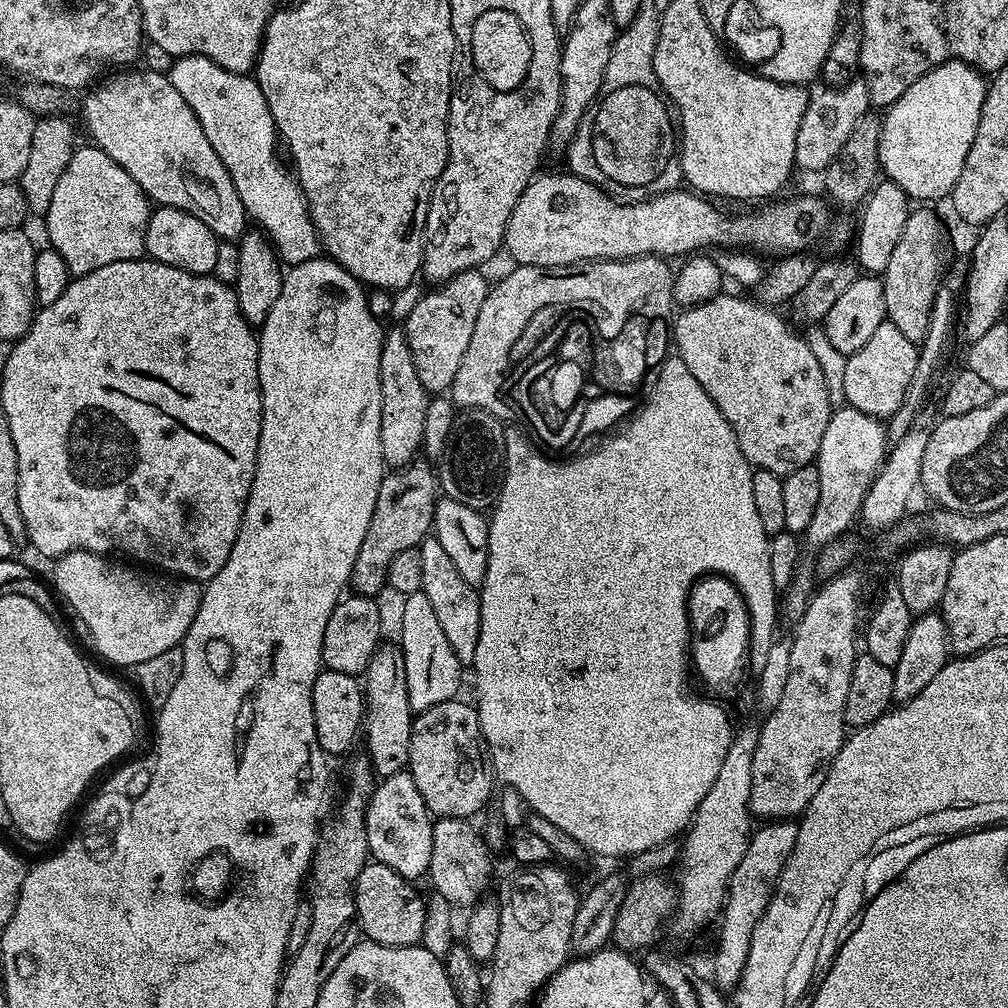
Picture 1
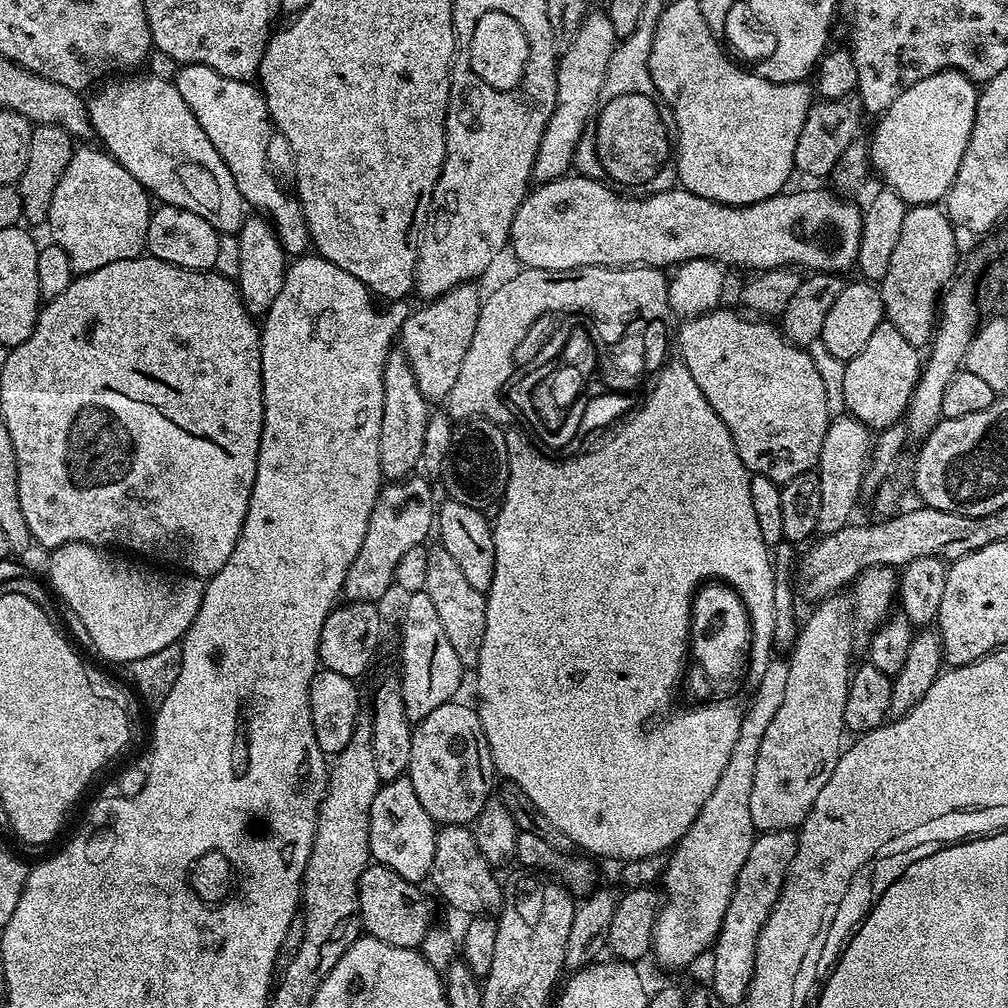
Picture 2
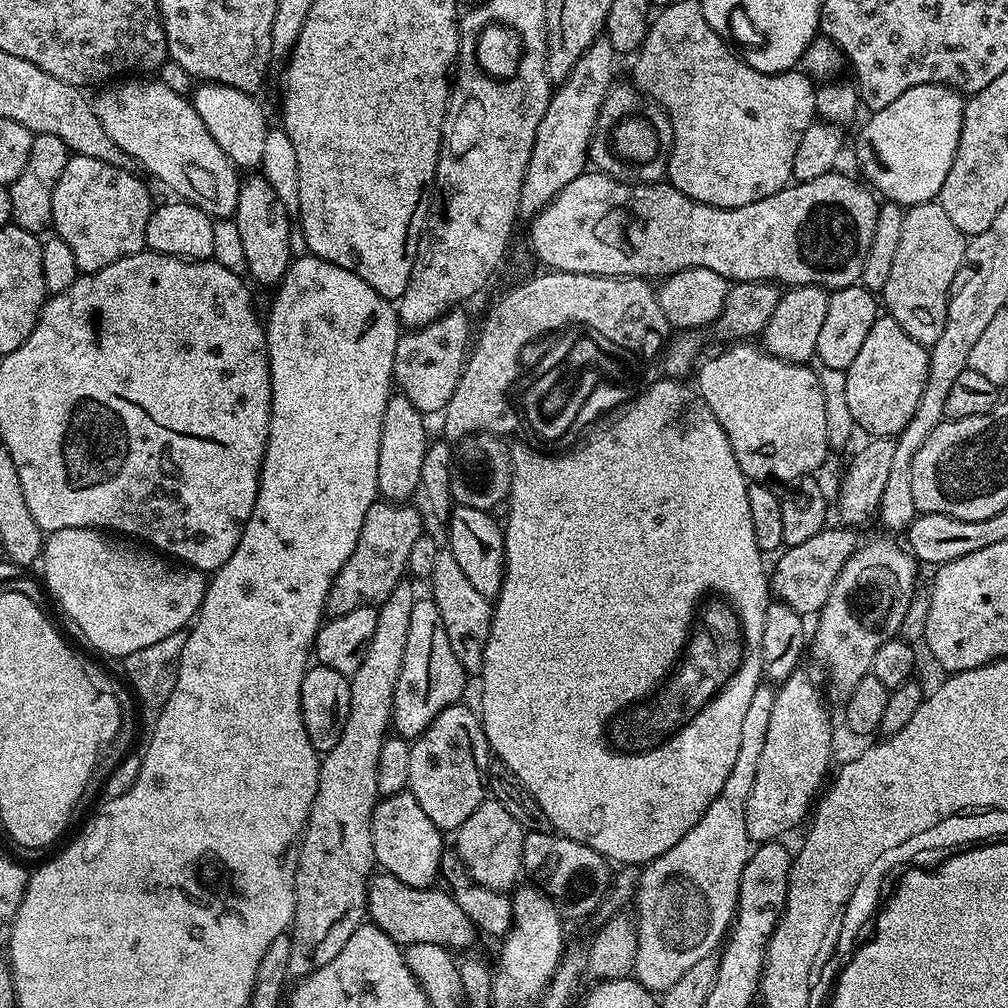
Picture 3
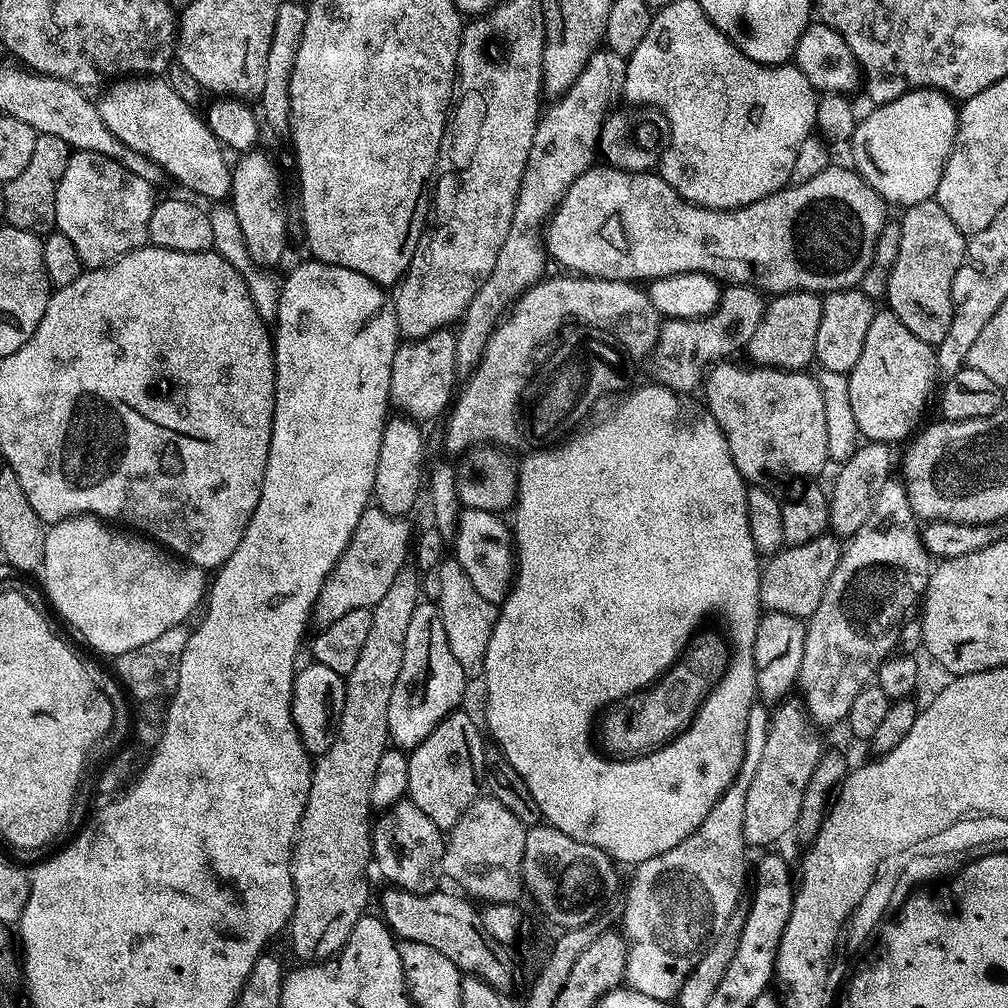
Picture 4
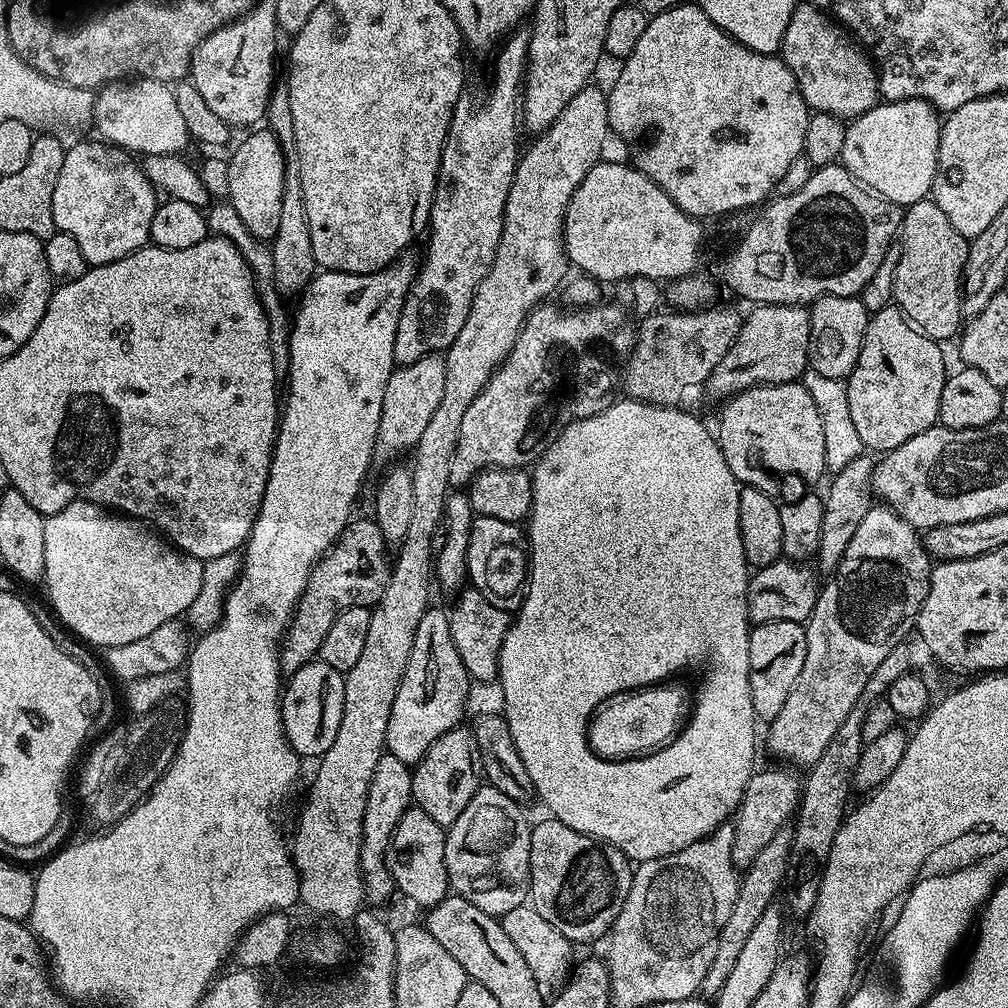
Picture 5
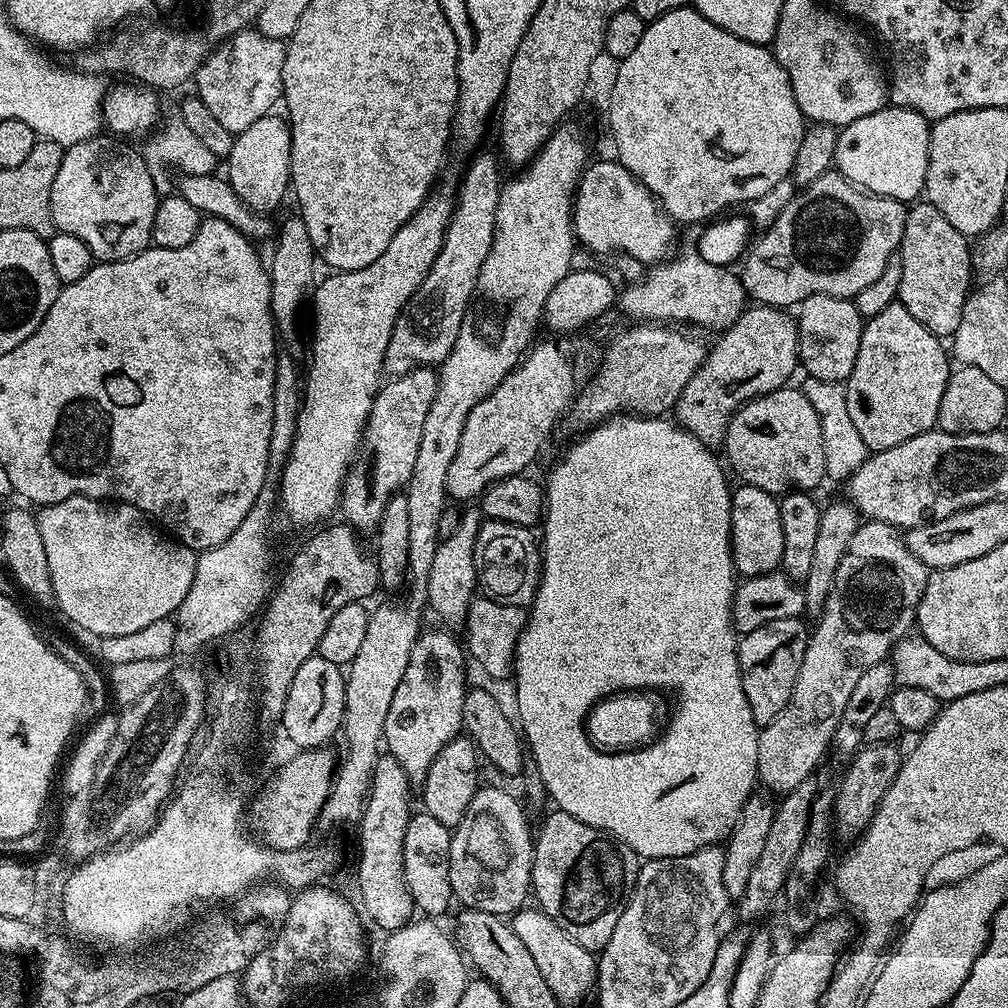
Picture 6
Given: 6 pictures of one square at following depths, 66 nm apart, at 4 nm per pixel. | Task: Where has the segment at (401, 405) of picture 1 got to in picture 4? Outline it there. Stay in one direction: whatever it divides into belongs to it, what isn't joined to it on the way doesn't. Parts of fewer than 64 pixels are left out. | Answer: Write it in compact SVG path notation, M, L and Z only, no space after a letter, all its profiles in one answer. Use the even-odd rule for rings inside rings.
M407 418L389 419L384 426L382 434L382 446L378 450L378 466L374 470L374 486L372 487L372 495L374 497L375 507L380 508L390 516L399 518L407 517L408 511L416 504L416 499L421 499L422 485L426 480L426 472L420 467L424 464L424 436L420 433L421 425Z

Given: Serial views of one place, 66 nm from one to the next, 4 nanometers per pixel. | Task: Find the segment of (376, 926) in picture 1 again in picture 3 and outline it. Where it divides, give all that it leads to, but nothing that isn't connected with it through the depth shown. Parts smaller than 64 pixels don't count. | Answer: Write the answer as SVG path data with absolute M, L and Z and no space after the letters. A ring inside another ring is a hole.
M376 874L368 882L367 915L388 935L388 939L401 946L433 944L449 950L468 948L478 937L478 929L472 919L458 906L451 891L439 892L439 887L415 888L398 882L387 874Z

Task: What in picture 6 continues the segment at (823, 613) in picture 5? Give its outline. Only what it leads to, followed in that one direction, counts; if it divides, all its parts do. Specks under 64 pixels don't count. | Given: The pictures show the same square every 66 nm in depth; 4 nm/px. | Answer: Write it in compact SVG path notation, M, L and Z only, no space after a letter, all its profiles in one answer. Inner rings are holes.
M881 520L861 523L838 566L838 574L834 574L834 586L826 598L824 611L815 621L816 628L814 624L811 629L802 670L798 670L790 702L786 702L782 714L778 714L774 722L760 728L756 774L761 785L783 794L813 775L812 771L819 766L824 752L826 756L829 751L832 735L842 718L842 710L846 710L846 702L850 702L850 693L858 678L862 678L870 666L881 663L891 653L893 645L909 635L915 625L916 607L926 590L929 571L921 560L910 554L901 533L892 524Z

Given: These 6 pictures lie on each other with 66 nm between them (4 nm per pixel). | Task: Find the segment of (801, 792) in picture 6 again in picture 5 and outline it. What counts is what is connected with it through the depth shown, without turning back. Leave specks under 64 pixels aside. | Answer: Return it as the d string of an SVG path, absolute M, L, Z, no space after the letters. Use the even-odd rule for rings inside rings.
M784 827L770 838L770 843L758 853L758 858L743 873L740 889L736 895L734 906L730 910L730 918L726 918L726 926L722 926L722 934L718 938L718 954L714 954L714 962L710 970L706 970L706 978L702 978L700 992L705 997L719 997L722 986L726 978L730 978L730 970L738 962L738 954L742 954L742 946L745 946L747 938L754 931L754 926L758 925L758 920L762 918L763 911L770 905L773 905L776 891L780 888L780 883L784 880L784 875L789 875L790 864L788 868L788 859L794 856L792 846L793 829Z

